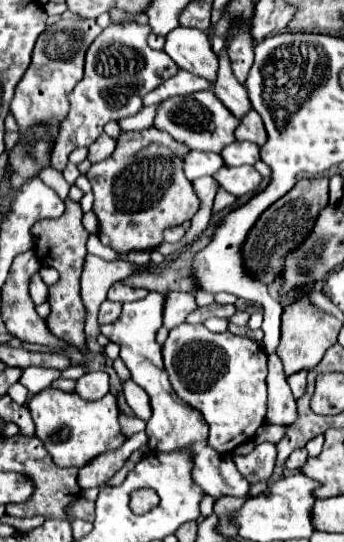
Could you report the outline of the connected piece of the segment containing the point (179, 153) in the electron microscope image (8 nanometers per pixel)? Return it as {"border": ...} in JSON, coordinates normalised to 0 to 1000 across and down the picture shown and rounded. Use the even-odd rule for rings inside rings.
{"border":[[[416,238],[352,245],[328,286],[294,301],[265,304],[253,330],[270,341],[276,371],[270,393],[288,404],[288,441],[299,452],[317,452],[340,467],[375,463],[445,463],[474,448],[474,426],[485,419],[526,415],[555,404],[578,386],[578,363],[567,360],[561,338],[532,319],[532,290],[549,282],[549,271],[509,260],[497,249],[462,238]]]}

